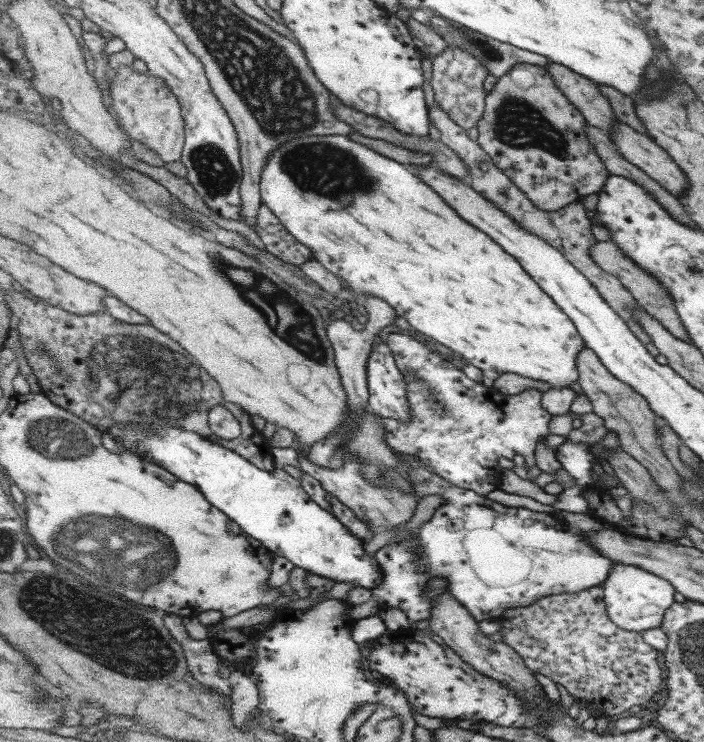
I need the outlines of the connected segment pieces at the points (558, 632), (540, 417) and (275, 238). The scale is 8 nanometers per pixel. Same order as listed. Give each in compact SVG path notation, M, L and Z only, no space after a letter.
M599 585L588 588L587 590L582 590L578 593L561 593L546 596L530 606L507 609L498 618L498 621L500 622L499 630L502 633L502 641L505 642L505 644L512 646L524 658L524 661L528 664L530 669L549 677L557 684L561 684L561 686L565 687L570 693L572 698L577 701L579 705L579 715L575 720L577 720L579 724L584 720L587 720L589 716L592 716L594 710L601 710L604 714L613 715L623 714L623 712L627 712L627 710L631 710L633 707L648 706L651 700L657 696L657 692L663 690L663 682L665 682L665 678L663 678L663 668L661 668L661 664L659 664L659 656L661 656L661 654L644 639L642 633L626 631L625 629L619 628L619 626L613 622L612 617L608 615L604 596L604 587Z
M407 332L388 334L386 342L409 385L412 414L408 421L380 420L391 448L419 457L419 461L449 482L480 495L500 488L504 469L499 466L499 458L512 460L520 454L525 470L536 466L539 439L549 436L552 422L552 414L541 404L544 396L541 391L511 395L487 388L483 382L471 380L452 360L443 360L435 350L429 350Z
M263 202L260 208L260 222L258 222L255 232L265 244L266 250L285 262L300 266L308 260L315 259L313 251L297 240L297 237L288 231L280 218L275 216Z

